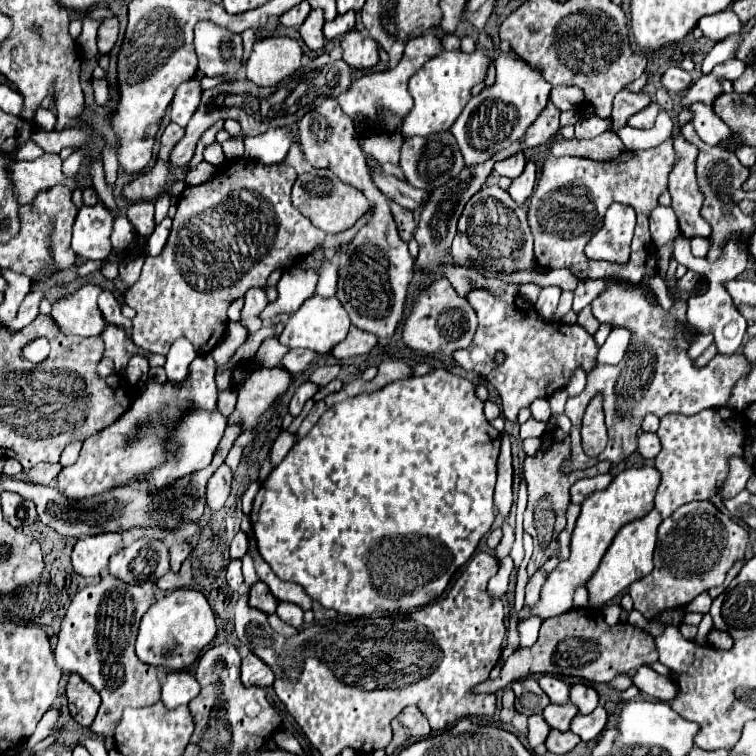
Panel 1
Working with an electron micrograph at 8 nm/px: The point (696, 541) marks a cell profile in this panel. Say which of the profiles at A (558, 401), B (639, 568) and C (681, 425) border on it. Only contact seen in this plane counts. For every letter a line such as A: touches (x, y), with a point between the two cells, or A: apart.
A: apart
B: touches (653, 556)
C: touches (685, 503)

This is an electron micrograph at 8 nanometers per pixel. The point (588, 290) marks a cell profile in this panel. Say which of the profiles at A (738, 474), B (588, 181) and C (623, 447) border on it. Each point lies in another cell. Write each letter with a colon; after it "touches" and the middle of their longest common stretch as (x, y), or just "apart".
A: apart
B: touches (595, 278)
C: touches (599, 293)

